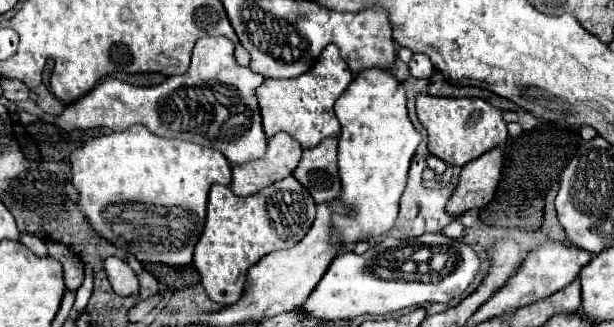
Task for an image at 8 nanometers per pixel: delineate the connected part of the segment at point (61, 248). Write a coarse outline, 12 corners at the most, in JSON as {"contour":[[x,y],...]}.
{"contour":[[46,241],[48,255],[64,265],[68,291],[84,281],[84,265],[70,247]]}

